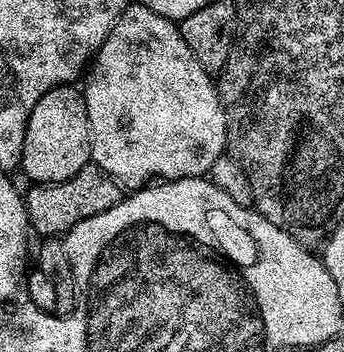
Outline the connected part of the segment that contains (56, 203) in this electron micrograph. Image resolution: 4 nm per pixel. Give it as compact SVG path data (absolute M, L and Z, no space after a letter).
M89 165L74 173L61 183L41 183L29 186L27 195L23 196L24 208L28 214L28 225L40 237L64 237L68 230L78 221L86 221L86 217L94 217L98 213L106 213L106 209L114 209L122 198L121 184L98 166Z

